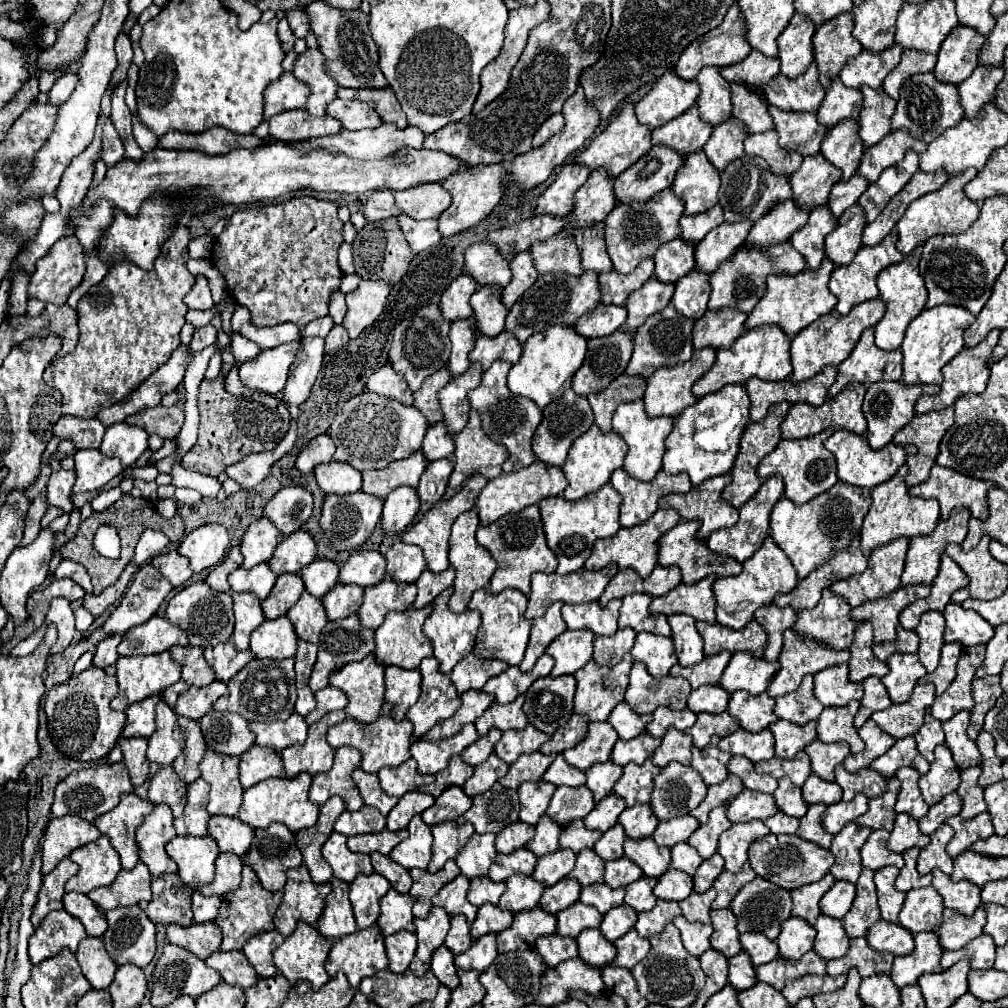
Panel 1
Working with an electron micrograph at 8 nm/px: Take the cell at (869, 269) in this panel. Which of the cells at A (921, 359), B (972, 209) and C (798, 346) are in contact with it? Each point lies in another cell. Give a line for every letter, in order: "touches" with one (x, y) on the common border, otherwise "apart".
A: apart
B: touches (896, 243)
C: touches (854, 306)

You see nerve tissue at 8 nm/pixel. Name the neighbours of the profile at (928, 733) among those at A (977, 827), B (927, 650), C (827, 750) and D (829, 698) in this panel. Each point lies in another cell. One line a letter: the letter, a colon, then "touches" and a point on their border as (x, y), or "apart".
A: apart
B: apart
C: apart
D: apart

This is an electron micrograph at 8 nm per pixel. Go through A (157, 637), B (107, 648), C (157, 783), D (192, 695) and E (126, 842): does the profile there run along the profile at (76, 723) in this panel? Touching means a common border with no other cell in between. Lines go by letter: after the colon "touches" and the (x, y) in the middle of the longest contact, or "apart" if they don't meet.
A: apart
B: touches (97, 667)
C: apart
D: apart
E: apart

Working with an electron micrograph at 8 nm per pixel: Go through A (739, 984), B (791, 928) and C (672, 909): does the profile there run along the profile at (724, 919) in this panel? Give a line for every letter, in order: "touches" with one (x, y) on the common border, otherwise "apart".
A: touches (735, 955)
B: apart
C: apart

